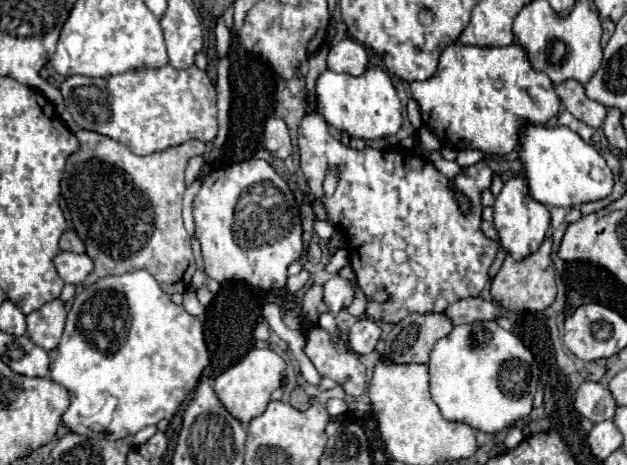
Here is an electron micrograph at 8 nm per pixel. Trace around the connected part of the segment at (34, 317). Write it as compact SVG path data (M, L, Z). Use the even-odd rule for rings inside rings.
M54 299L52 303L42 305L40 309L26 315L26 323L28 323L28 337L36 345L40 345L46 351L56 349L66 323L64 301Z

